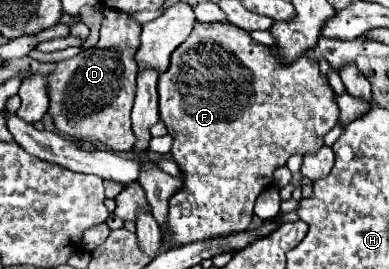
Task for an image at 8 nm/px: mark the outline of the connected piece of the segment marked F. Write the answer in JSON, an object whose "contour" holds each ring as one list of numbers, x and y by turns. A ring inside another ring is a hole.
{"contour":[[212,22,212,24,196,24,192,34,188,36,186,42,180,44,180,50,176,50,176,54,172,54,170,60,170,68,160,76,158,80,158,110,160,110,160,120,164,122,164,126,168,128,168,134,172,136,172,148,170,154,174,158,174,162,178,164,180,172,182,172,182,188,170,198,170,236,172,242,162,244,164,250,170,250,174,246,182,246,188,242,198,242,198,240,210,240,210,238,218,238,218,236,228,236,234,232,242,232,248,230,250,220,252,220,252,208,254,208,254,200,256,196,274,184,274,170,280,166,286,166,288,158,292,154,308,154,308,152,316,152,322,146,322,136,326,132,330,132,336,126,338,120,338,106,334,102,334,92,330,90,330,84,326,78,320,76,318,72,318,64,304,58,296,58,296,62,292,62,292,66,276,66,276,50,256,44,248,32,244,32,242,28,234,26,234,24,226,24,226,22]]}

